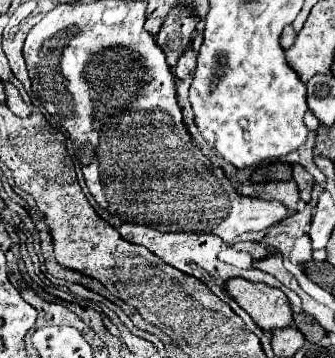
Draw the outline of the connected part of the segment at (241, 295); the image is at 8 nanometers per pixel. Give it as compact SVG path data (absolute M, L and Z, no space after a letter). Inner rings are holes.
M243 278L227 280L227 292L263 330L293 326L293 312L283 290Z

